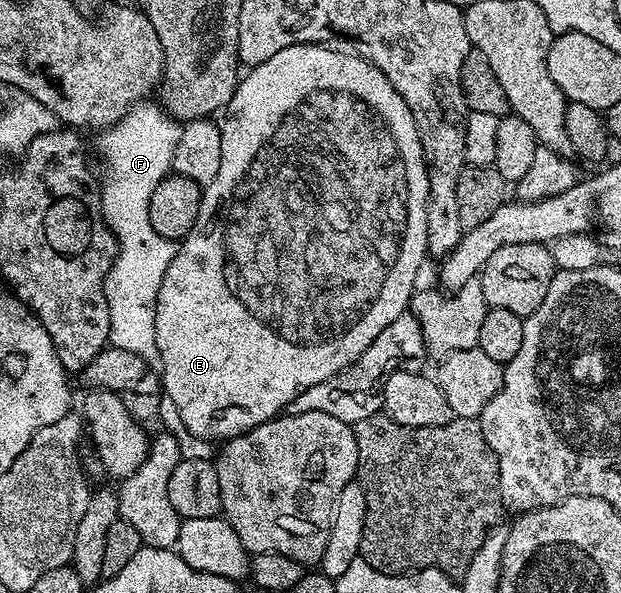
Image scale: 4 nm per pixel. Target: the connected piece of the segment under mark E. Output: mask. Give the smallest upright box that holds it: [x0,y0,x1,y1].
[155,43,429,441]

